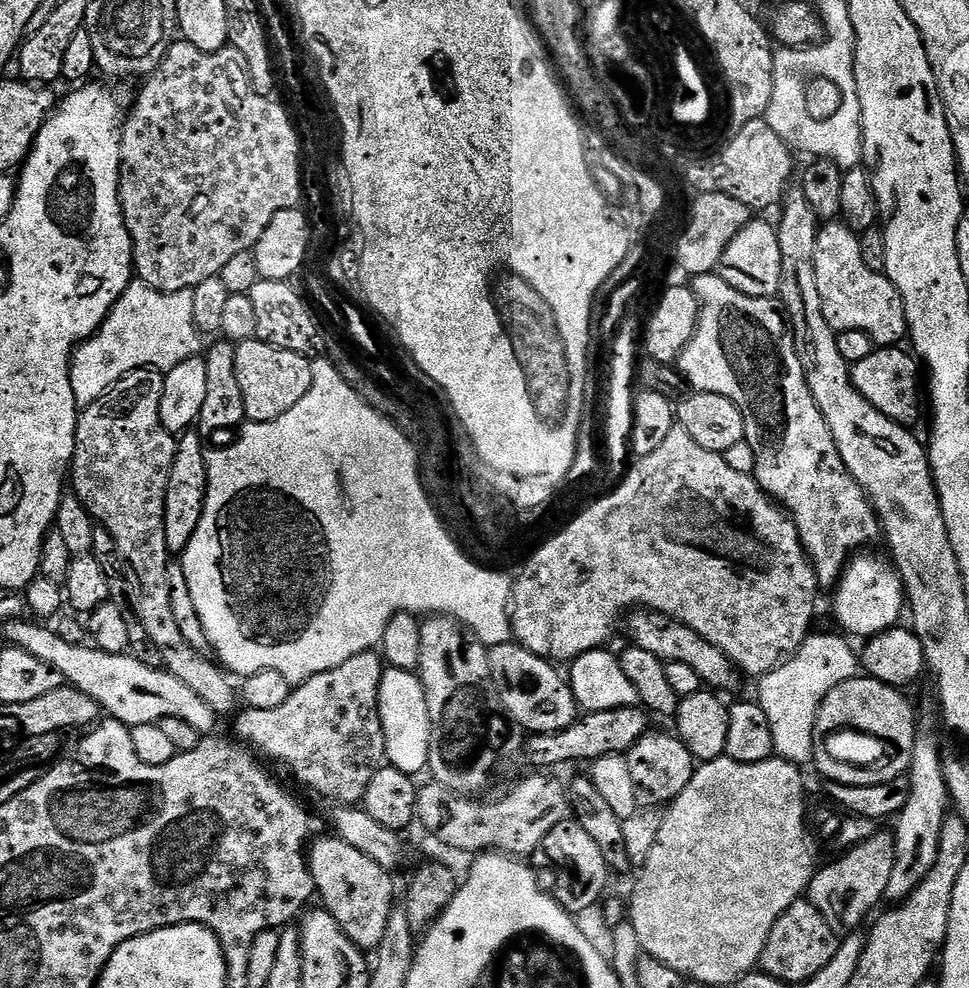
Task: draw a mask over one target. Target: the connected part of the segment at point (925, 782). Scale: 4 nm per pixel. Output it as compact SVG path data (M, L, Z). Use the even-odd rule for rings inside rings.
M917 735L912 751L912 761L907 770L910 782L910 798L895 817L894 835L896 853L894 870L890 874L890 886L886 886L886 897L892 902L902 902L930 874L938 858L938 842L942 838L942 826L950 815L950 797L944 773L945 753L940 753L940 744L932 736Z

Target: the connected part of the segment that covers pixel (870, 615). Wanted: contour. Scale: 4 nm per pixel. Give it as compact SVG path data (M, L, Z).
M856 554L848 561L836 592L836 620L845 628L849 637L871 638L887 628L895 628L901 623L900 615L906 612L904 581L901 580L896 565L880 556Z

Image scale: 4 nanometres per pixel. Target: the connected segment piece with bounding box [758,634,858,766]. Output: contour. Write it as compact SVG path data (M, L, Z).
M810 634L802 646L788 657L780 667L759 677L760 709L770 718L770 734L774 734L775 755L791 764L804 766L813 759L812 735L816 725L816 715L830 690L858 675L858 652L840 636L816 636Z

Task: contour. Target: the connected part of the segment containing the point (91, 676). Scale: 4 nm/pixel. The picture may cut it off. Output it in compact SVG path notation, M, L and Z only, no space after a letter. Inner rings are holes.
M30 620L7 621L3 625L4 636L8 639L5 641L11 647L34 654L34 658L42 658L46 666L54 666L54 670L62 674L65 685L73 684L81 697L94 701L100 707L101 713L128 727L154 724L164 717L174 717L190 724L202 736L215 733L218 717L213 709L190 686L183 685L167 670L150 667L132 654L110 654L88 644L70 646L70 642L58 638L47 623L31 624Z

